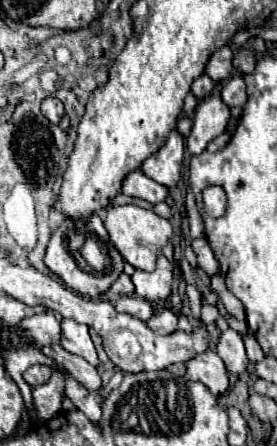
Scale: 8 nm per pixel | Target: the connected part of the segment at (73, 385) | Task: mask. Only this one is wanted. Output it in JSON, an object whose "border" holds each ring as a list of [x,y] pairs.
{"border":[[[67,375],[67,397],[75,403],[75,407],[87,415],[87,419],[95,425],[101,425],[101,401],[87,391],[81,383],[77,383],[71,375]]]}

